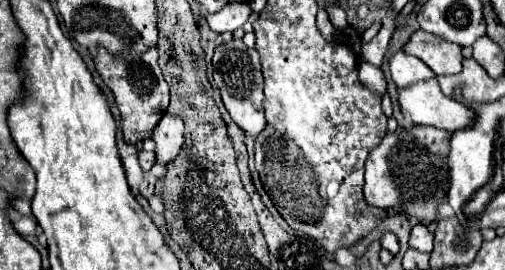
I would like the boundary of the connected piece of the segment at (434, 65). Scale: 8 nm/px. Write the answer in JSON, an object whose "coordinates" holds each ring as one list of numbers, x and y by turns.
{"coordinates":[[416,30,402,50,420,58,436,76,450,76,462,70,462,48,424,30]]}

